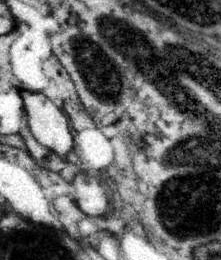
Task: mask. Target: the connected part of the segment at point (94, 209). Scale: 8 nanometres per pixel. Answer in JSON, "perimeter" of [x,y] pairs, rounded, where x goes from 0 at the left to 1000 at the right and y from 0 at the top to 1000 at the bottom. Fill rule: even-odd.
{"perimeter":[[[353,665],[335,681],[326,712],[344,727],[344,781],[389,827],[452,835],[480,819],[489,758],[480,758],[480,735],[462,727],[462,712],[425,681],[407,681],[389,665]]]}

